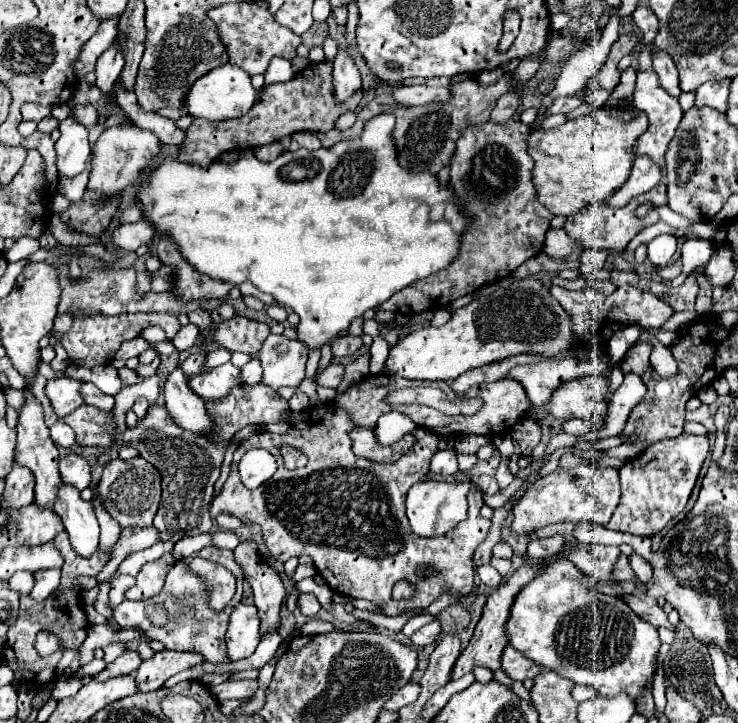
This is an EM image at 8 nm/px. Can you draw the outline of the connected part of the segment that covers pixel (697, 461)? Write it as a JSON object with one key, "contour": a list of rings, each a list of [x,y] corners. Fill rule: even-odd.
{"contour":[[[682,434],[678,438],[662,440],[650,446],[638,458],[626,462],[620,468],[622,498],[612,520],[606,526],[638,536],[652,536],[660,532],[674,516],[684,510],[708,452],[710,444],[706,436]]]}

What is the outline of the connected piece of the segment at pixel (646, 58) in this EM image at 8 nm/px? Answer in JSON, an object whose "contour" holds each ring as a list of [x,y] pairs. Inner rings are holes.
{"contour":[[[642,48],[642,54],[638,54],[638,80],[636,80],[636,90],[634,90],[634,106],[640,108],[640,110],[646,110],[648,120],[650,120],[648,130],[638,138],[638,144],[634,146],[634,154],[636,156],[648,154],[654,162],[658,162],[660,166],[664,166],[666,146],[672,140],[672,136],[674,136],[674,132],[678,128],[678,122],[680,122],[680,118],[682,118],[684,112],[682,112],[680,104],[678,104],[678,98],[670,96],[666,90],[660,88],[658,76],[656,76],[656,72],[652,68],[650,48]]]}

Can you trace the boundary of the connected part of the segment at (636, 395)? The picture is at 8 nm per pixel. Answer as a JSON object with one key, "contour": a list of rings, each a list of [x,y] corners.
{"contour":[[[626,372],[624,374],[624,382],[622,386],[612,394],[610,406],[608,406],[608,418],[602,430],[592,430],[584,436],[580,436],[580,440],[584,442],[594,442],[596,438],[610,438],[610,436],[618,436],[624,430],[624,424],[632,412],[632,408],[646,396],[646,384],[644,380],[640,380],[638,374],[634,372]]]}

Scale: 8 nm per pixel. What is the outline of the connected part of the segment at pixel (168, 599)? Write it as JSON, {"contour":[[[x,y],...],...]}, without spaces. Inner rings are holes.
{"contour":[[[200,554],[208,560],[214,560],[218,564],[222,564],[224,568],[228,568],[234,576],[236,576],[236,594],[232,598],[232,602],[222,610],[222,612],[214,612],[208,608],[208,592],[204,590],[204,584],[200,582],[200,578],[192,572],[188,572],[188,564],[190,564],[190,558],[184,558],[184,560],[178,560],[170,572],[166,574],[166,584],[162,588],[162,592],[154,598],[150,598],[148,602],[130,602],[130,600],[124,600],[122,604],[116,606],[116,612],[114,612],[114,620],[120,628],[128,628],[128,626],[140,626],[142,630],[146,630],[148,638],[152,640],[160,640],[168,650],[192,650],[192,652],[200,652],[204,654],[204,658],[212,664],[228,664],[228,654],[226,654],[226,626],[228,626],[228,616],[232,612],[232,606],[236,606],[242,598],[242,584],[244,584],[244,578],[242,578],[242,570],[240,566],[236,564],[234,560],[234,554],[230,554],[230,558],[226,554]],[[148,604],[164,604],[164,608],[168,610],[168,624],[164,626],[154,626],[150,622],[150,618],[146,616],[146,606]]]}

